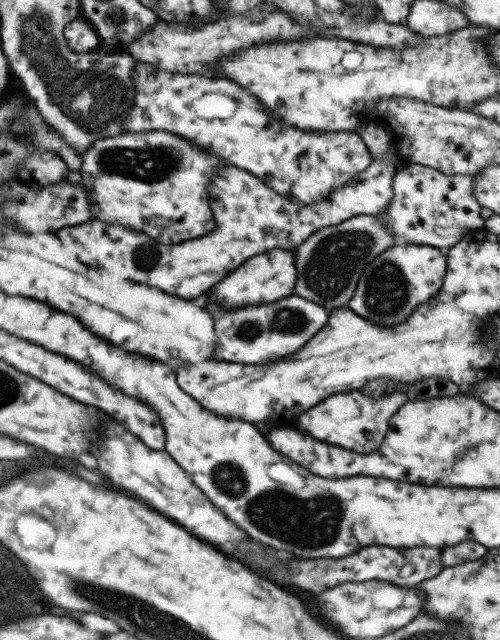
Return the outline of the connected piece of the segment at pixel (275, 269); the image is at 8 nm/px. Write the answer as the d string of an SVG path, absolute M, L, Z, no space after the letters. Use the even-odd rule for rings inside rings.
M272 248L263 254L252 256L239 268L230 272L229 276L224 276L210 288L212 302L224 310L230 310L230 308L272 303L293 295L292 288L296 279L293 258L293 251L281 248Z

